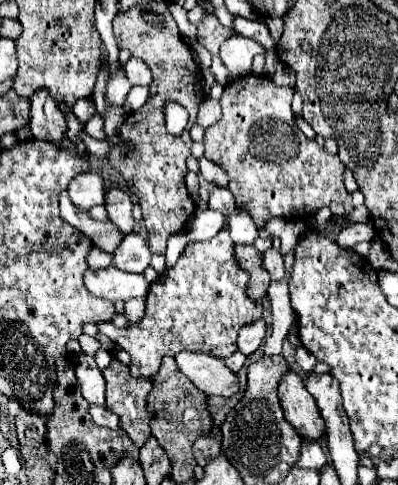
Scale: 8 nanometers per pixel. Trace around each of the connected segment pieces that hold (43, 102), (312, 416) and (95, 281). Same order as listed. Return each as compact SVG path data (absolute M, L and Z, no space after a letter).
M41 90L31 100L31 134L37 140L61 144L67 138L67 120L53 98Z
M287 372L279 384L279 400L289 424L307 438L319 440L325 434L325 422L319 414L315 398L307 392L303 378L295 372Z
M119 268L87 270L83 282L93 296L111 302L127 302L129 298L146 297L149 292L149 282L141 274L129 274Z

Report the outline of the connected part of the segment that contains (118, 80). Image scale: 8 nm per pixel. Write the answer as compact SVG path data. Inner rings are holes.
M119 68L119 70L111 76L111 80L109 80L109 84L107 84L107 102L113 104L113 106L123 106L123 102L125 102L129 90L131 90L131 84L129 84L129 80L125 78L123 70Z

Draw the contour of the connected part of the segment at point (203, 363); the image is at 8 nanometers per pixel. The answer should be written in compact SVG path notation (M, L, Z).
M179 352L175 356L177 368L205 394L229 398L239 392L239 378L221 358L203 352Z

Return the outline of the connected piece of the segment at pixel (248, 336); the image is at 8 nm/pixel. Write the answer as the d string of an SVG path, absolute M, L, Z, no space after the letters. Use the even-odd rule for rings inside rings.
M257 320L253 324L247 324L245 328L241 328L239 336L237 336L237 350L243 352L245 356L253 354L261 344L263 344L263 338L265 338L265 320Z

